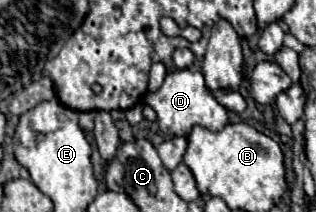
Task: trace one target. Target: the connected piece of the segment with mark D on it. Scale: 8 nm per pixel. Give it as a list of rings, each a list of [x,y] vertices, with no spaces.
[[[174,69],[166,75],[160,89],[146,93],[144,103],[158,113],[158,125],[168,135],[188,135],[194,125],[202,125],[210,131],[220,131],[228,123],[228,109],[220,105],[204,83],[204,75],[192,69]]]

